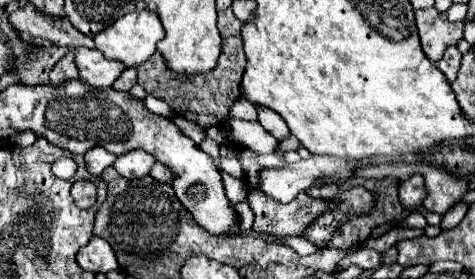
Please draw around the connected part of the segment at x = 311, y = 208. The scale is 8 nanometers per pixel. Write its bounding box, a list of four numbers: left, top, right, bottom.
[248,190,334,236]

